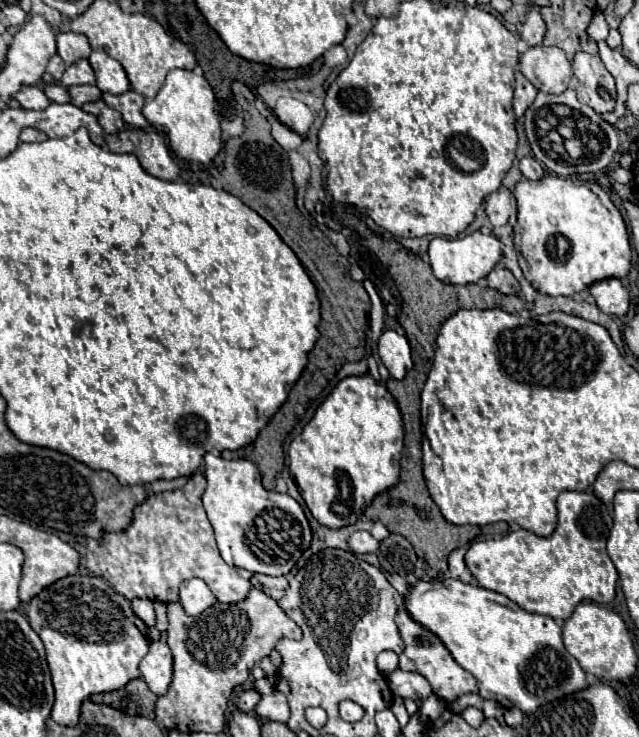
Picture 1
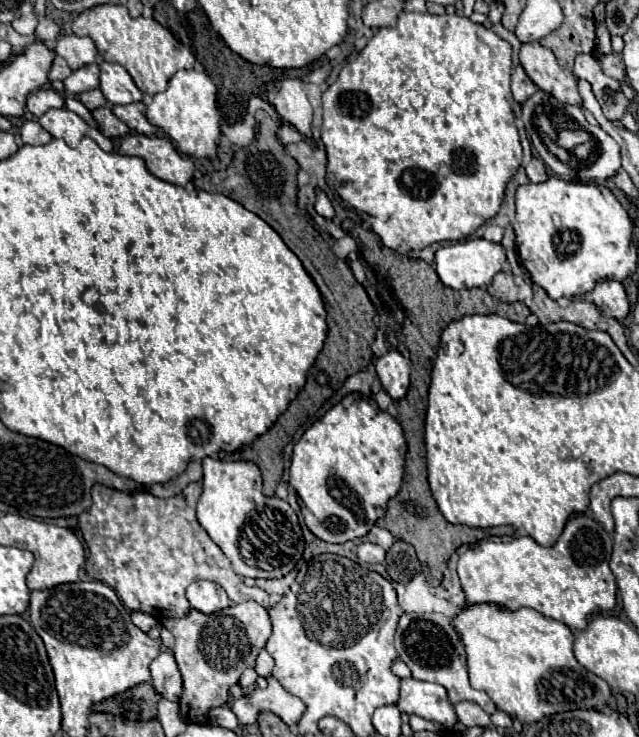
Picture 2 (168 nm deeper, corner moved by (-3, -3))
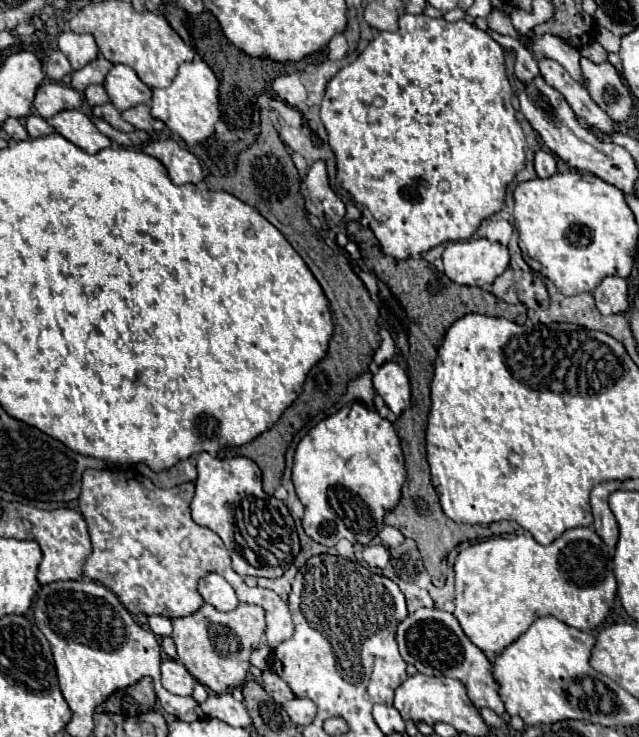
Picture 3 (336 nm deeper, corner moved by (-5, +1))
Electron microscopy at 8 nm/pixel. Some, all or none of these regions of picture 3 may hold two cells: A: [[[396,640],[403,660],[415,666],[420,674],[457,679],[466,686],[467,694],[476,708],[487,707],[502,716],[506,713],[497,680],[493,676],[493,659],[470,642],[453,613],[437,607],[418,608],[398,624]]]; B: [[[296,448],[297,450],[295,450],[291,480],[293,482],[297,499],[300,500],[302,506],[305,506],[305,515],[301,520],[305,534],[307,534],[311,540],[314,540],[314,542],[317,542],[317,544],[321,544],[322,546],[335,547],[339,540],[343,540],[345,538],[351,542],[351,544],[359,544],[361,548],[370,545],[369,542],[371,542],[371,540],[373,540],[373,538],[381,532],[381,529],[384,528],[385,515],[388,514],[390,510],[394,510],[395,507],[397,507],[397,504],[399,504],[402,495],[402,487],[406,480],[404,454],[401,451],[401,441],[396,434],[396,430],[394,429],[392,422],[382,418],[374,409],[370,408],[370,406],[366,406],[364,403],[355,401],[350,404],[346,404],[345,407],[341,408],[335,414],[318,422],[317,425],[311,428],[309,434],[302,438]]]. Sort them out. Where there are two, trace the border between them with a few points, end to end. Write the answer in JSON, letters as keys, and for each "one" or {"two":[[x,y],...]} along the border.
{"A":"one","B":"one"}

